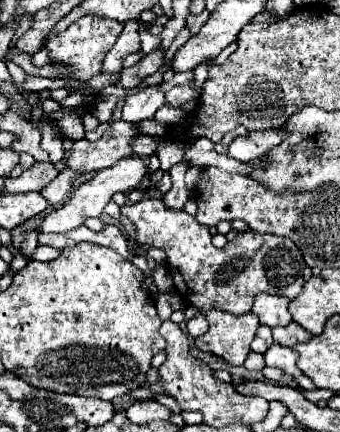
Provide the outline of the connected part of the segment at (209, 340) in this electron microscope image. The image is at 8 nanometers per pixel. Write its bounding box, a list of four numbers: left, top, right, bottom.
[194,309,260,365]

